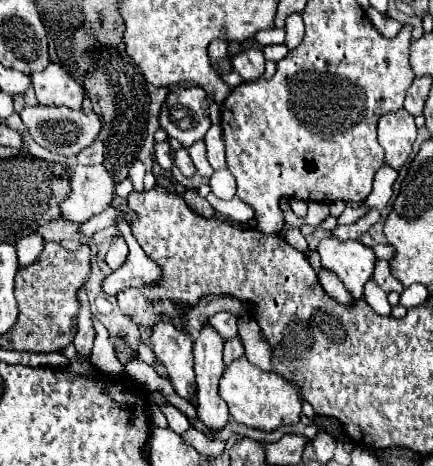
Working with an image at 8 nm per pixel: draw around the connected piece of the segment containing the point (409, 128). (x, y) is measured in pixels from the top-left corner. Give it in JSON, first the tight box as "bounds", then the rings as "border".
{"bounds":[378,108,416,170],"border":[[[404,108],[384,114],[378,120],[378,142],[386,154],[384,162],[394,170],[400,170],[400,166],[412,154],[414,140],[416,140],[414,116],[408,116]]]}

